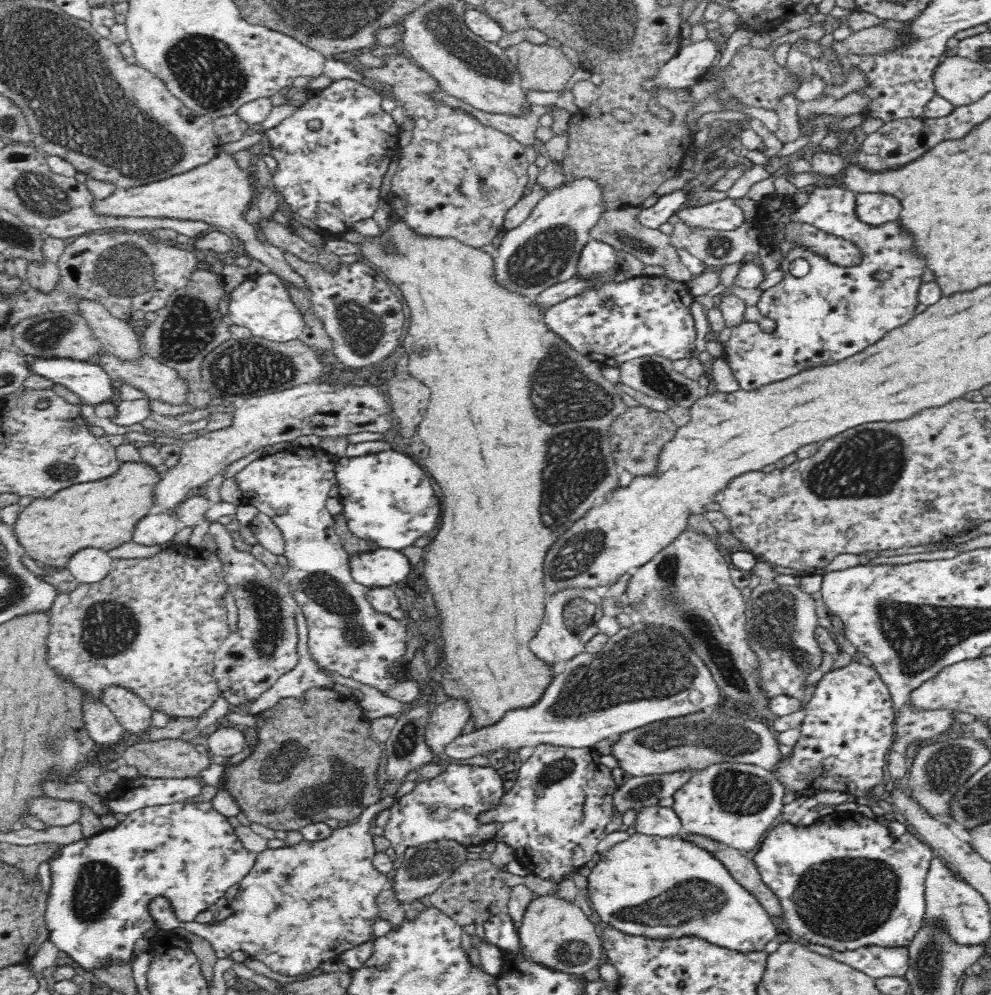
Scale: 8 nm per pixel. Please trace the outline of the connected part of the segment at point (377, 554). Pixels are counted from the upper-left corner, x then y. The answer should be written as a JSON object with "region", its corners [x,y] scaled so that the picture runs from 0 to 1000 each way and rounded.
{"region":[[[381,551],[377,555],[368,555],[354,559],[354,578],[359,585],[370,590],[398,590],[400,585],[410,583],[416,569],[414,563],[401,553]]]}

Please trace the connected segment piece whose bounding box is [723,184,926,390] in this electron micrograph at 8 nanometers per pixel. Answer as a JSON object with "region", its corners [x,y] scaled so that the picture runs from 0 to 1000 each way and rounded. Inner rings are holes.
{"region":[[[823,185],[819,195],[813,203],[805,209],[802,219],[807,223],[818,224],[838,235],[842,235],[862,244],[871,255],[867,267],[845,267],[815,250],[797,249],[786,269],[791,273],[791,279],[781,287],[769,292],[764,310],[769,318],[781,322],[782,331],[777,336],[767,331],[765,324],[752,324],[746,330],[739,331],[737,341],[730,349],[731,361],[741,374],[742,381],[751,392],[763,392],[771,387],[778,387],[809,375],[823,368],[836,368],[848,364],[856,358],[870,354],[874,348],[886,344],[896,332],[914,326],[924,316],[926,308],[926,291],[931,284],[929,278],[934,272],[933,264],[929,259],[921,257],[917,251],[918,240],[910,235],[906,221],[896,223],[892,227],[876,227],[864,218],[865,194],[852,187]],[[801,261],[813,261],[817,265],[817,273],[809,279],[803,279],[797,274],[797,265]],[[897,274],[896,281],[884,281],[882,275]]]}

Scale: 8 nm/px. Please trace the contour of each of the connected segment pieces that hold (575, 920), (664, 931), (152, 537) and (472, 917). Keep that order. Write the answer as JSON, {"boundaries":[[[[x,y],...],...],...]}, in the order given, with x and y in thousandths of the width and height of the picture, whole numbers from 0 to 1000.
{"boundaries":[[[[559,898],[540,899],[531,912],[523,936],[528,951],[531,951],[532,963],[539,963],[541,968],[547,968],[557,975],[589,979],[604,972],[605,965],[612,964],[603,935],[593,924],[593,919],[579,907]]],[[[644,836],[636,839],[633,844],[619,849],[615,854],[606,858],[606,863],[596,872],[596,877],[592,880],[592,892],[590,895],[598,908],[598,914],[601,915],[603,921],[605,921],[605,925],[614,929],[616,933],[625,935],[630,939],[652,942],[658,946],[674,946],[688,942],[702,942],[729,954],[737,954],[739,957],[755,959],[771,956],[771,951],[773,951],[777,945],[783,943],[783,931],[781,931],[781,927],[777,925],[777,921],[762,899],[757,898],[757,896],[738,879],[738,875],[734,873],[732,868],[727,866],[727,863],[723,862],[720,858],[686,840],[656,840]]],[[[152,514],[141,522],[134,533],[133,543],[137,547],[153,549],[174,544],[184,528],[175,516]]],[[[472,863],[464,869],[454,882],[432,901],[434,909],[450,921],[459,925],[465,932],[470,929],[490,929],[493,923],[511,916],[516,892],[509,887],[504,873],[493,863]]]]}

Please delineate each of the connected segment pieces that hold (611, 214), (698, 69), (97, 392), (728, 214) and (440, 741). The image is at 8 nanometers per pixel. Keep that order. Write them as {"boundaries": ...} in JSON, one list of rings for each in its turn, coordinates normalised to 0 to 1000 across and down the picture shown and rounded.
{"boundaries":[[[[648,206],[631,210],[614,210],[607,215],[605,223],[597,229],[597,233],[595,233],[597,240],[612,243],[622,251],[629,251],[639,255],[652,268],[668,267],[672,279],[680,283],[693,284],[697,281],[696,271],[686,261],[686,257],[682,253],[683,249],[677,245],[676,237],[668,235],[664,230],[652,229],[652,227],[644,224],[643,218],[648,211]]],[[[717,40],[697,42],[673,62],[661,82],[678,88],[700,86],[710,81],[711,74],[720,68],[725,58],[725,49]]],[[[33,360],[30,368],[34,375],[79,396],[83,406],[97,408],[118,404],[114,380],[97,363]]],[[[737,199],[700,209],[691,206],[682,215],[694,228],[716,231],[741,232],[753,224],[750,212]]],[[[451,703],[433,718],[428,732],[428,745],[437,760],[446,758],[450,750],[465,739],[474,723],[472,712],[469,706]]]]}

